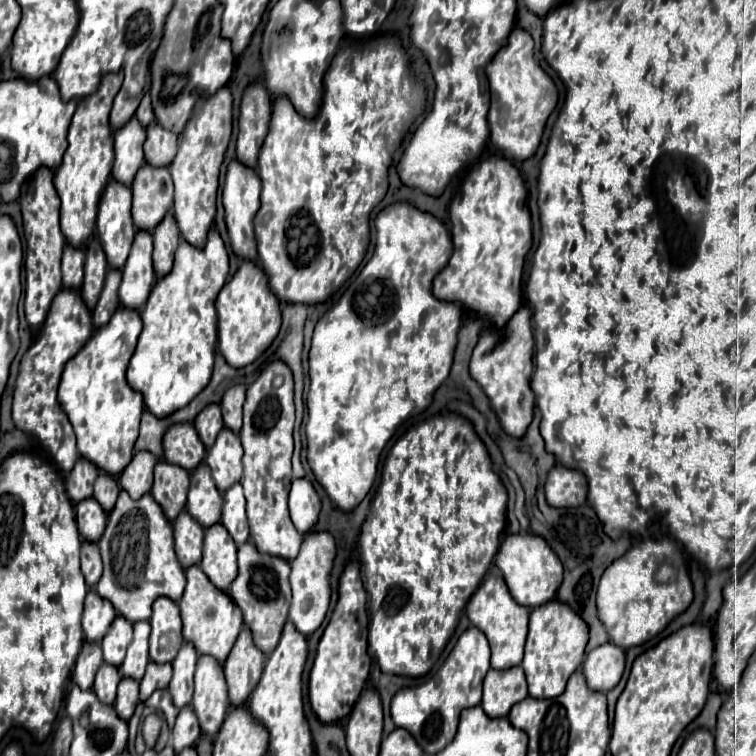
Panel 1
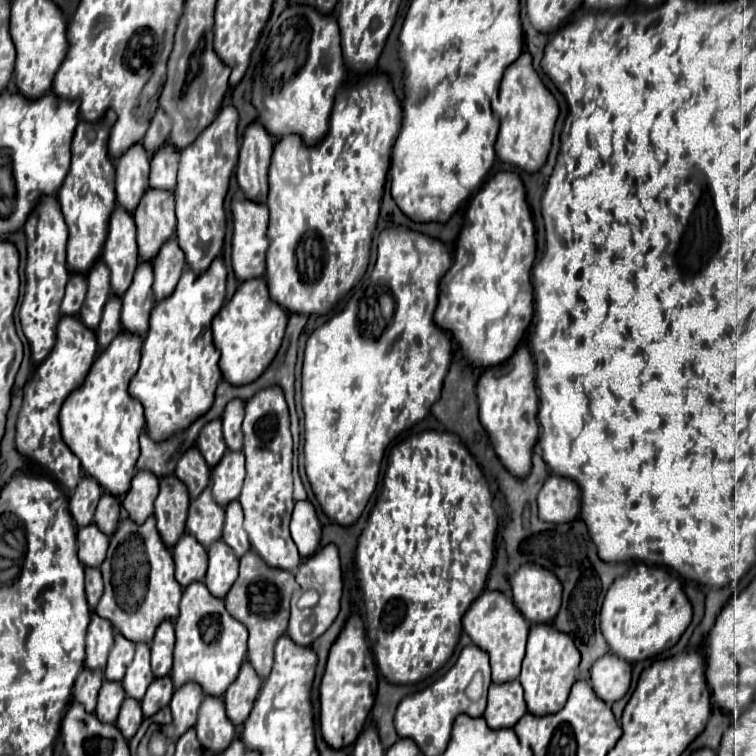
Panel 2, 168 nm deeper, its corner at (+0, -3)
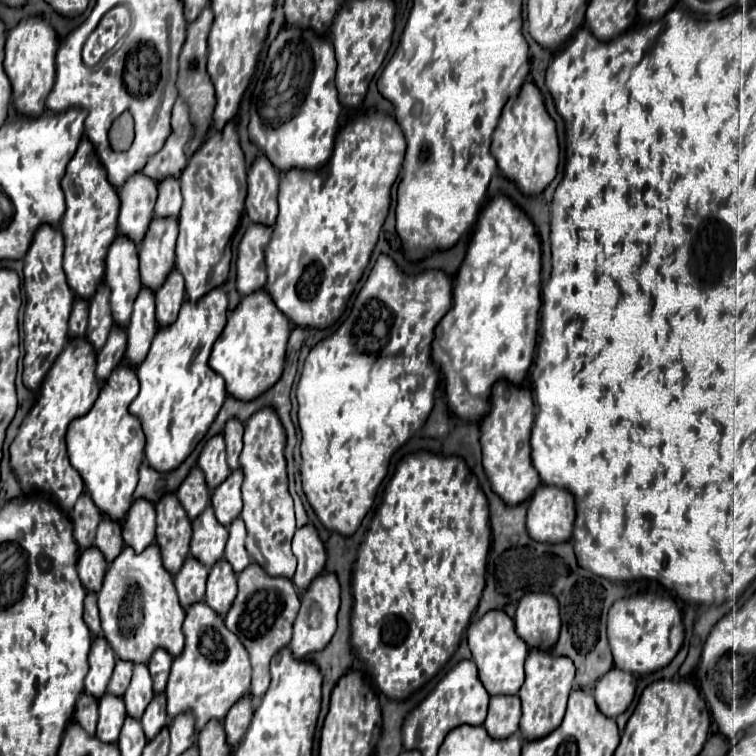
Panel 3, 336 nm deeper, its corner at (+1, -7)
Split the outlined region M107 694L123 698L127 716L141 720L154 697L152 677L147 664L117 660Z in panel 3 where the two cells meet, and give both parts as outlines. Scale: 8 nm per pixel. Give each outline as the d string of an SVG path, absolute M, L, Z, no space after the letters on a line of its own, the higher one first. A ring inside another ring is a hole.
M117 660L107 687L107 694L123 698L124 693L130 686L134 664L131 661Z
M134 664L130 686L123 695L127 716L141 720L153 697L153 682L147 664Z

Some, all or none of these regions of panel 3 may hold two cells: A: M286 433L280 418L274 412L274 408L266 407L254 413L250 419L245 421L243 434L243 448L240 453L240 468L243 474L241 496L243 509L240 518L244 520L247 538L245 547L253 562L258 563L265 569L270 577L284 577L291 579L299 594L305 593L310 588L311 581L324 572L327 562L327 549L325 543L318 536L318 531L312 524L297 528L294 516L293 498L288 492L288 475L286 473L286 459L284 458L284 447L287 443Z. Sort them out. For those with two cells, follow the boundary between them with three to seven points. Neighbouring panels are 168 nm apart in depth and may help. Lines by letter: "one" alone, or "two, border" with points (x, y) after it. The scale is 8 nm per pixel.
A: two, border (296, 527), (290, 543), (290, 549), (296, 561), (296, 567), (291, 579)

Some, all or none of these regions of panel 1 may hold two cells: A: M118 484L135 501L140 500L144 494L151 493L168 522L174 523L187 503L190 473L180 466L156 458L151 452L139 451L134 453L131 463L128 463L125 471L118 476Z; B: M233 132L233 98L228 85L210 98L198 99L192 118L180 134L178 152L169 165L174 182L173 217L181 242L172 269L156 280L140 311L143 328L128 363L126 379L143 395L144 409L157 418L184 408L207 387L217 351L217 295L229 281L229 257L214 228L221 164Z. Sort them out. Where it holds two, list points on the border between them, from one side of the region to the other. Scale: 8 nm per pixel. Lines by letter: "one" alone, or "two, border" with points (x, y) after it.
A: two, border (158, 459), (153, 469), (151, 492)
B: two, border (214, 228), (208, 232), (205, 244), (201, 248), (182, 239)

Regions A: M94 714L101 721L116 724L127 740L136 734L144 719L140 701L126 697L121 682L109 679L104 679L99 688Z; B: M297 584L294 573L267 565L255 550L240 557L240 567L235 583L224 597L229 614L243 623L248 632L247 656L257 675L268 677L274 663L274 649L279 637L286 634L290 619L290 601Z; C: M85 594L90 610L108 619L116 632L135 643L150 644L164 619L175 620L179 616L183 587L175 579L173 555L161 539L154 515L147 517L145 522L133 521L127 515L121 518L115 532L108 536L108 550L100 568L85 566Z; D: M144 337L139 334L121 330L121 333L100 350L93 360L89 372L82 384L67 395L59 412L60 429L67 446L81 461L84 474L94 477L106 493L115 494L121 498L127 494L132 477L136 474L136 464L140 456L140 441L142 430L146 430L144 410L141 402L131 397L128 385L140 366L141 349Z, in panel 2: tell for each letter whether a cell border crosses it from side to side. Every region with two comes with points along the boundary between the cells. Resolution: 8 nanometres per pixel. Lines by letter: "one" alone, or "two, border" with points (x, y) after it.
A: two, border (125, 695), (118, 710), (116, 723)
B: one
C: two, border (100, 568), (103, 590), (94, 609)
D: one

